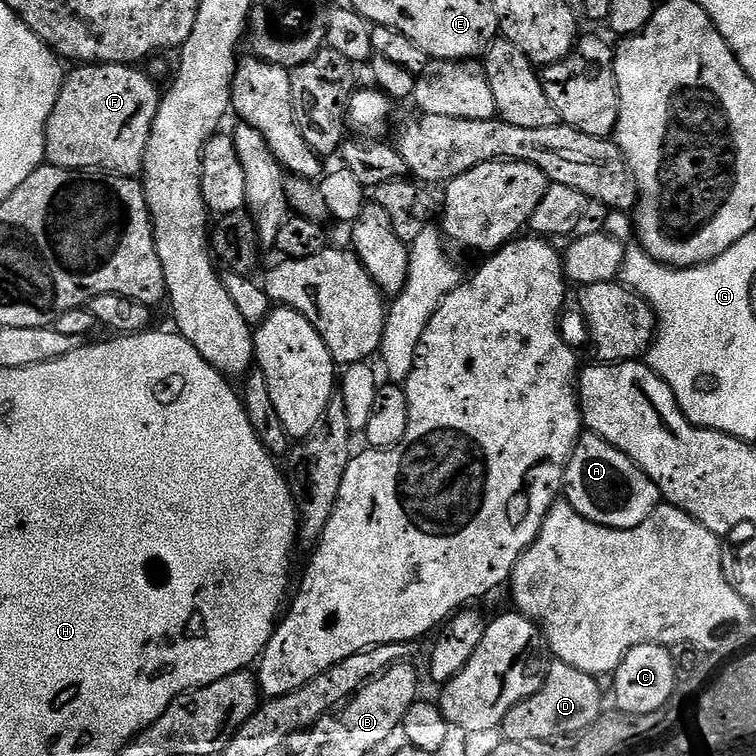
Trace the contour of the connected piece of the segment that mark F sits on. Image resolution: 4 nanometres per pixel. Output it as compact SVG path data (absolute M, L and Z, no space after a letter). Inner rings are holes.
M88 62L83 66L76 68L67 73L64 77L64 85L58 94L58 102L54 102L54 110L50 114L50 122L46 126L46 146L44 147L44 155L47 163L52 164L56 168L70 168L73 170L103 170L108 174L117 176L131 176L133 178L141 175L144 166L144 155L146 154L146 142L150 142L150 130L154 126L154 118L158 114L158 106L160 105L161 89L156 89L156 84L144 72L139 72L139 67L130 64L102 64L99 62Z

